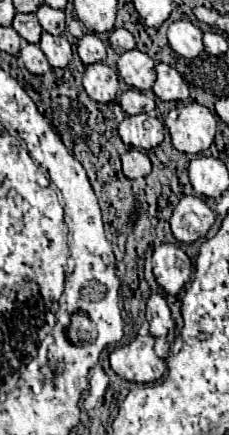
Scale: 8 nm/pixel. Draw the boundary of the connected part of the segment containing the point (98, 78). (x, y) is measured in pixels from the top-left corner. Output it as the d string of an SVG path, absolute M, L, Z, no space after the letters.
M106 63L88 65L84 73L84 91L98 103L112 103L118 93L118 75Z

